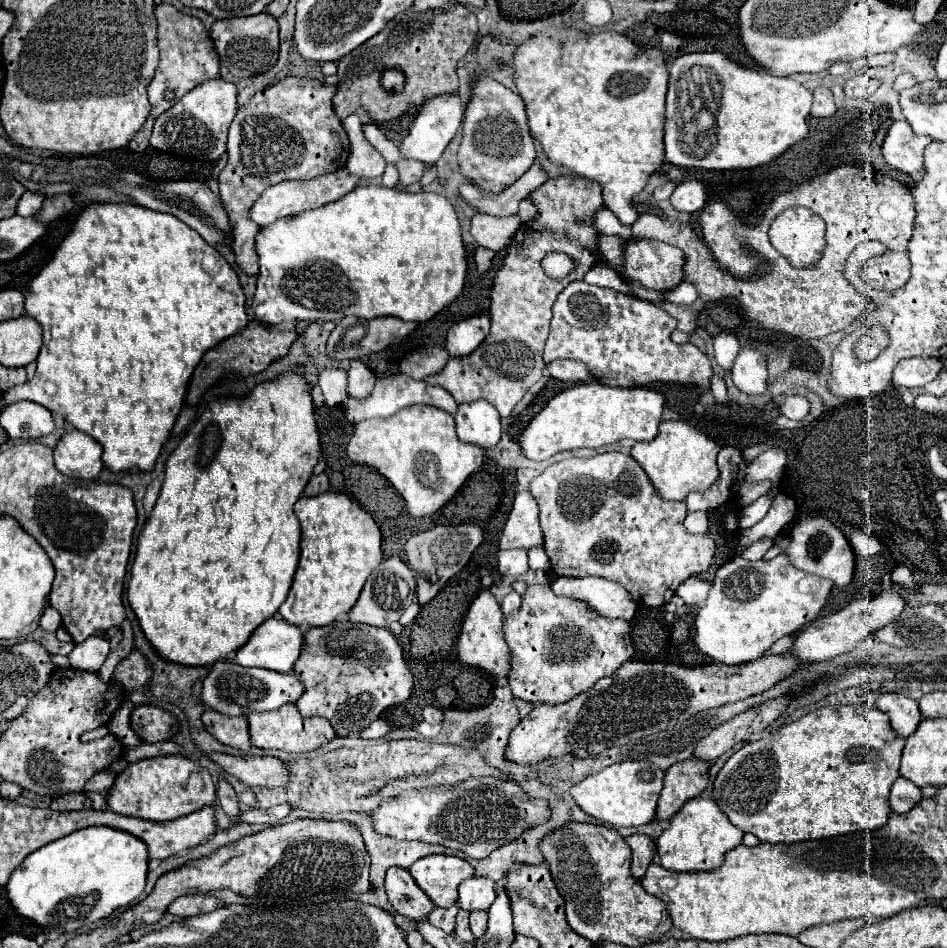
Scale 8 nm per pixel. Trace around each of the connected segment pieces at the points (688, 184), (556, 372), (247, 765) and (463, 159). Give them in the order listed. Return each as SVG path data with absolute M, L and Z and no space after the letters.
M692 179L692 181L682 181L682 183L674 189L674 193L672 193L672 197L670 197L670 203L672 203L672 207L678 209L678 211L694 213L694 211L702 211L702 209L704 209L706 199L708 199L708 195L706 195L704 183Z
M556 359L548 363L548 371L554 379L560 381L592 381L592 375L588 375L586 365L572 359Z
M208 753L228 775L236 777L248 787L286 787L290 783L290 767L278 757L232 757L224 753Z
M478 77L472 101L466 109L462 143L458 149L458 163L462 175L470 177L486 191L500 193L504 187L510 187L532 167L534 157L534 139L526 125L524 101L520 101L520 95L490 77Z

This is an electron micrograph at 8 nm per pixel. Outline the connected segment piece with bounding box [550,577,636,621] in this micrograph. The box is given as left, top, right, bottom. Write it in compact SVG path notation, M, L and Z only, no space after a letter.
M558 577L552 581L552 591L560 597L588 603L596 613L608 619L630 621L636 613L636 603L628 591L612 581L586 577L586 579L566 579Z

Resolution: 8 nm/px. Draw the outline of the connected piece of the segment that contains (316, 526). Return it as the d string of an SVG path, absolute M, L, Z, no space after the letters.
M326 491L316 497L300 497L294 513L302 527L302 553L292 589L280 605L280 613L284 621L296 627L304 625L302 629L324 627L356 605L368 575L382 561L382 535L372 515L344 493Z

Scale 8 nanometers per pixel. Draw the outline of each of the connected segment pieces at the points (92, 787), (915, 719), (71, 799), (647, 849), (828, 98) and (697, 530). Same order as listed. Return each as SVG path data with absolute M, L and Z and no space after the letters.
M109 768L96 773L83 788L84 793L89 792L107 792L113 785L116 773Z
M886 693L886 695L882 695L876 701L876 707L888 715L890 727L902 739L910 737L918 729L918 723L922 721L918 703L914 699L898 695L898 693Z
M68 793L64 797L58 797L52 801L54 811L88 811L92 809L92 801L84 793Z
M630 835L626 837L626 843L632 849L632 865L630 865L632 877L640 879L646 867L652 863L652 853L656 851L656 845L648 835Z
M828 87L814 89L814 103L812 103L812 117L832 117L836 113L832 91Z
M688 513L688 517L684 519L684 527L692 535L706 535L708 533L706 513Z

